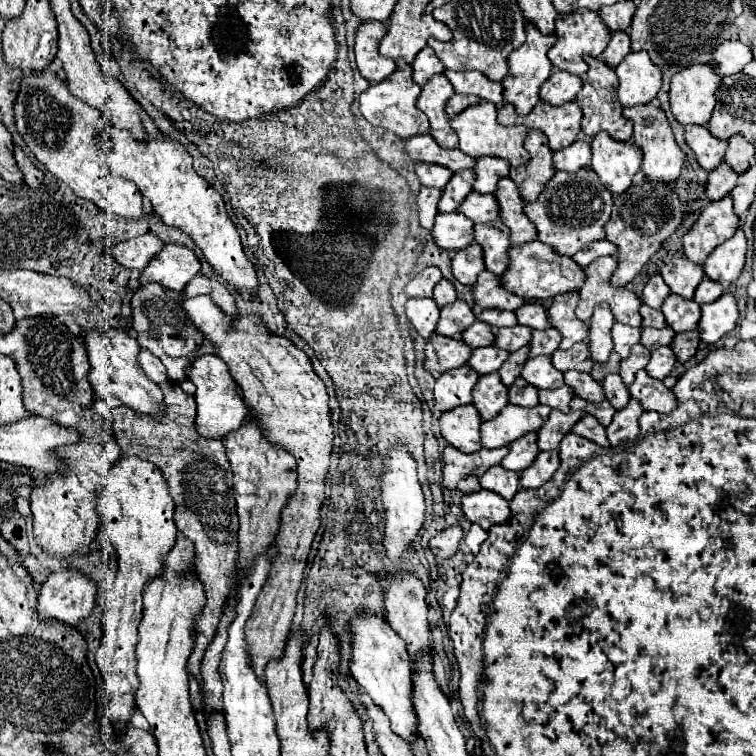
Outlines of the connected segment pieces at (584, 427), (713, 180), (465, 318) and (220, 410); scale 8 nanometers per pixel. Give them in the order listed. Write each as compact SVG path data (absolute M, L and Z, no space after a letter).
M583 415L583 417L573 425L571 431L577 433L577 435L583 435L585 439L589 439L589 441L601 445L601 447L609 447L605 427L603 427L595 417L591 417L591 415Z
M723 161L719 167L715 167L715 171L709 173L707 179L707 197L711 201L719 201L723 199L737 183L737 171L731 171L731 167L727 167L727 163Z
M457 299L455 303L449 303L445 309L441 307L441 319L437 323L437 333L447 337L461 337L461 331L465 331L471 323L475 323L475 313L469 307L467 301Z
M199 355L189 371L189 379L195 383L195 401L197 401L197 429L203 437L223 437L229 431L235 431L243 425L243 419L249 415L243 395L237 391L235 379L231 379L229 367L219 359L219 355Z

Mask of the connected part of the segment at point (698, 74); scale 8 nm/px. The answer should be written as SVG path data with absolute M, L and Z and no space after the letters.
M691 65L671 79L671 111L681 125L707 125L713 107L715 91L721 87L721 75L715 75L711 65Z

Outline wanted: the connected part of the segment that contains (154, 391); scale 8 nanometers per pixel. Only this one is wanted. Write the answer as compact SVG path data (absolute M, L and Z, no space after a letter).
M97 329L93 331L85 331L83 333L83 343L89 355L89 383L93 387L93 391L99 397L117 397L121 399L127 407L131 407L137 413L147 413L147 415L155 415L157 411L161 411L161 389L157 383L153 383L145 371L141 369L139 361L137 361L137 353L139 353L139 343L135 343L133 337L129 337L125 331L121 329L111 329L105 333L99 333Z

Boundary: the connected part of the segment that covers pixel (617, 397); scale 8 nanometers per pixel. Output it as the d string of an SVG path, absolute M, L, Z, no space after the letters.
M611 373L603 379L603 389L605 389L605 397L609 399L609 403L615 409L623 409L631 399L629 387L621 381L621 375L617 375L617 373Z

